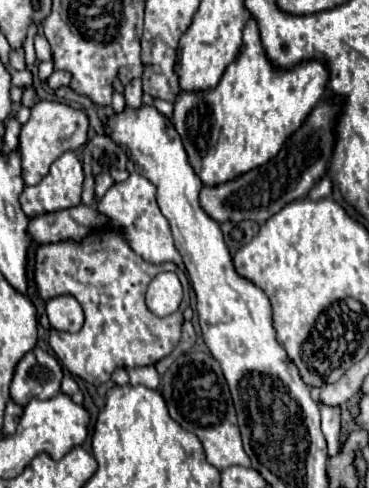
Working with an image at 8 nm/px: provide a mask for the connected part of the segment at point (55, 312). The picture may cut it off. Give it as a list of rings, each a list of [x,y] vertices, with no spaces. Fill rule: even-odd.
[[[56,296],[48,300],[46,314],[54,330],[78,332],[84,324],[84,312],[74,296]]]

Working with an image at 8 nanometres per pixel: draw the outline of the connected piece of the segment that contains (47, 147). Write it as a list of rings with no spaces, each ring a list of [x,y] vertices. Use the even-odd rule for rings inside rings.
[[[38,102],[32,108],[32,116],[20,132],[20,150],[22,150],[22,180],[26,186],[38,184],[46,174],[50,164],[64,154],[66,150],[78,150],[86,144],[88,134],[88,116],[80,110],[74,110],[58,102]]]

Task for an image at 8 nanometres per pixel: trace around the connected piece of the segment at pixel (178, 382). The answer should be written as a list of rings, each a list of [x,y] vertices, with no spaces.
[[[188,352],[180,356],[162,376],[162,396],[168,404],[170,416],[188,432],[196,434],[206,450],[208,464],[224,470],[228,466],[250,466],[250,458],[244,452],[240,428],[232,396],[220,364],[206,352]]]

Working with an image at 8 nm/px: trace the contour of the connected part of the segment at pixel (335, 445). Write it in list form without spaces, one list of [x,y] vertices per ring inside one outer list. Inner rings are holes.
[[[318,402],[318,404],[320,404],[320,412],[322,412],[322,434],[328,442],[328,458],[332,458],[340,450],[340,414],[342,414],[342,408],[340,406],[326,406],[322,402]]]

